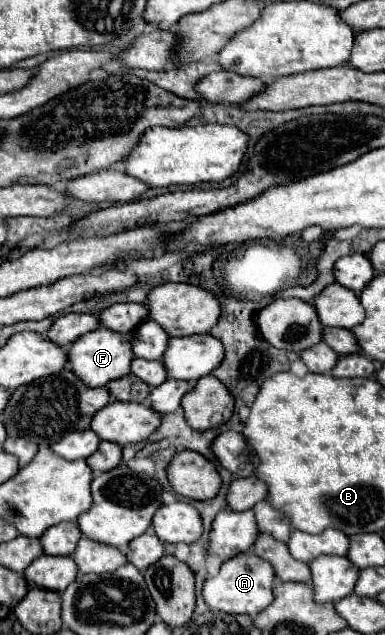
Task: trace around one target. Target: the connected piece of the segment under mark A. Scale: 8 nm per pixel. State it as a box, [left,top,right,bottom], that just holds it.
[203,551,275,617]

